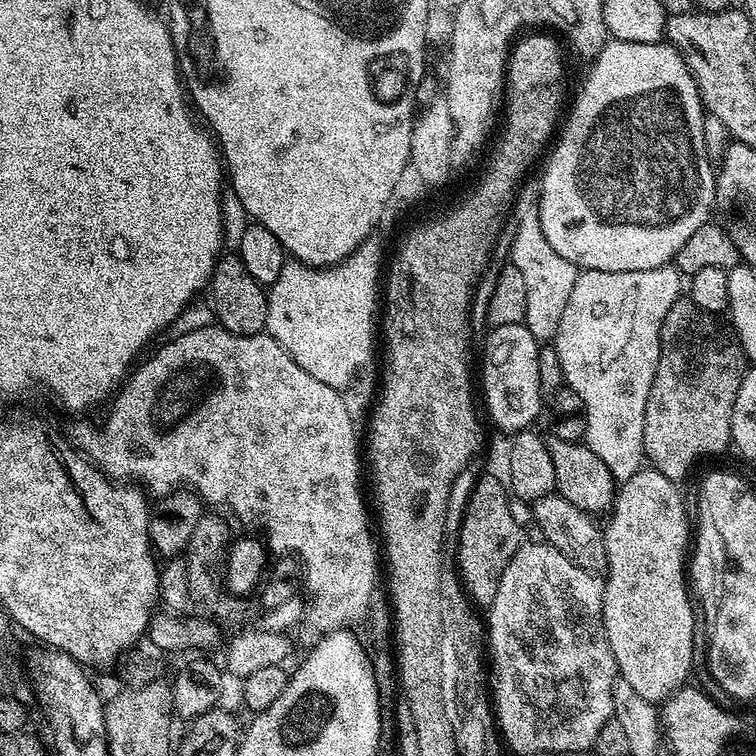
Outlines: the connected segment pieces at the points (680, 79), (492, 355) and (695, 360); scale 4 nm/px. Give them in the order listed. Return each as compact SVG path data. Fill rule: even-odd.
M609 39L602 51L591 61L588 81L568 116L568 125L559 133L550 155L548 165L544 168L544 177L538 180L540 194L540 225L542 234L546 234L546 242L566 258L566 262L576 265L580 270L606 270L607 272L629 272L630 270L654 270L671 265L676 259L678 250L682 250L686 238L694 234L704 224L709 223L714 212L714 164L708 161L708 144L704 141L704 120L706 109L700 98L700 87L696 85L696 78L684 55L671 44L659 42L628 42Z
M524 323L492 328L487 336L488 341L484 344L484 404L488 407L488 416L507 434L531 429L542 406L538 380L541 345Z
M681 298L670 306L670 314L666 314L662 322L660 357L650 386L650 398L646 402L644 454L651 467L677 482L683 481L695 460L729 451L732 442L730 410L734 410L734 394L738 394L738 386L744 377L746 357L733 333L716 320L719 319L713 313L703 312L690 298Z

